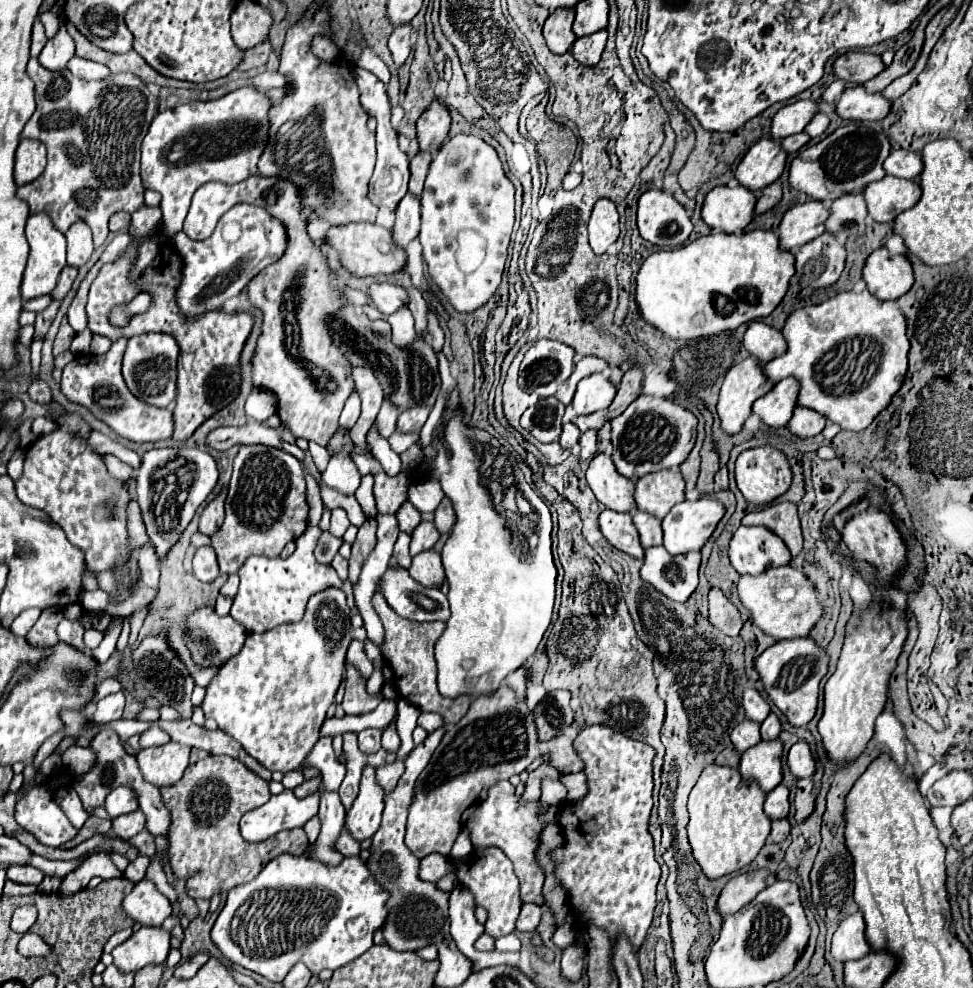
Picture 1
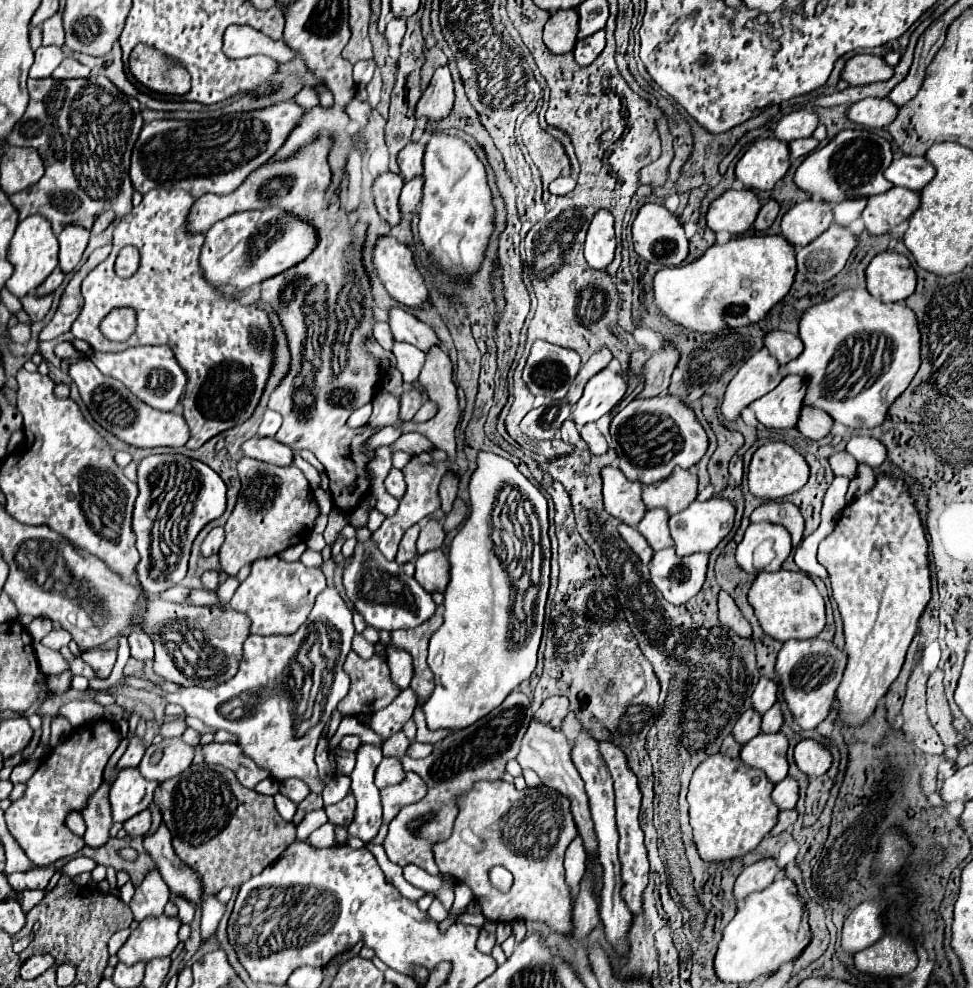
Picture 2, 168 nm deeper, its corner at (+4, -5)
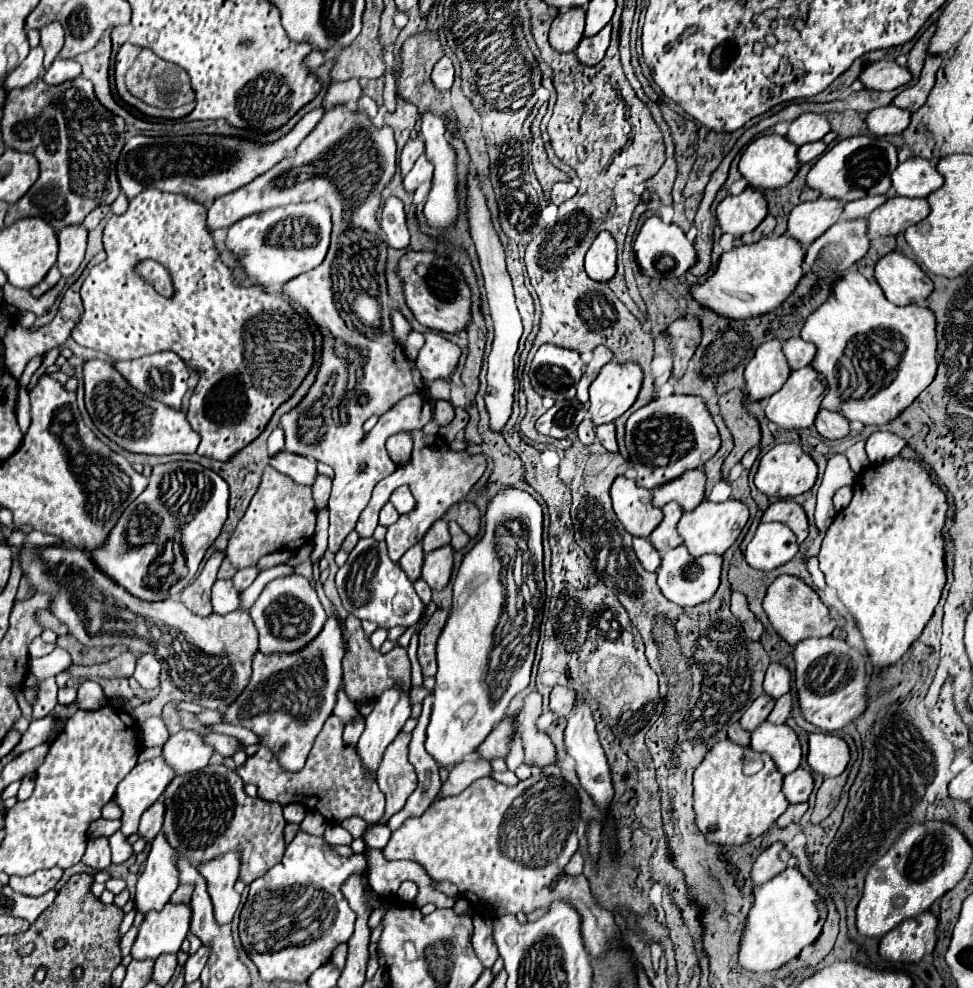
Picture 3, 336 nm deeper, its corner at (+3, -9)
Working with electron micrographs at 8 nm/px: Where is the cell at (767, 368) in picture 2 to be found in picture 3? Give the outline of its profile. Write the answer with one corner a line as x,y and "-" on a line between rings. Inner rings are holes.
781,341
763,343
755,357
745,367
745,395
747,401
769,399
789,379
789,365
781,351

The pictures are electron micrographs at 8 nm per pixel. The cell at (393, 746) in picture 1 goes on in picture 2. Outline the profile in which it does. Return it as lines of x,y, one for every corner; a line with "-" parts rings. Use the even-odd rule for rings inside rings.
404,689
388,707
372,715
370,721
372,731
378,733
382,739
402,731
402,725
412,717
416,703
418,703
418,695
412,689

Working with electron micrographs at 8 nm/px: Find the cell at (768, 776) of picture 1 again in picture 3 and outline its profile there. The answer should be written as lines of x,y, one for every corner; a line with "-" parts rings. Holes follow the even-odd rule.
761,723
759,729
751,733
751,749
757,753
767,753
775,761
781,775
789,775
799,767
801,747
797,735
787,725

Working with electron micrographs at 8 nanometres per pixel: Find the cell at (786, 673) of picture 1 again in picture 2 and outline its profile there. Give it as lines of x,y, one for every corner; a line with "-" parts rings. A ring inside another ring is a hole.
820,637
804,639
804,641
786,641
778,661
776,671
780,677
780,685
784,687
784,699
788,709
792,711
796,723
802,729
816,729
820,725
836,701
836,689
842,681
842,673
846,669
846,651
836,645
822,641

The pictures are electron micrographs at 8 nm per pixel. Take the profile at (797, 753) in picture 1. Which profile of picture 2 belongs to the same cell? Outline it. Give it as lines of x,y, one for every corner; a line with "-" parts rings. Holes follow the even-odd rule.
802,739
794,749
794,759
798,769
804,771
808,777
824,775
832,765
830,751
814,739

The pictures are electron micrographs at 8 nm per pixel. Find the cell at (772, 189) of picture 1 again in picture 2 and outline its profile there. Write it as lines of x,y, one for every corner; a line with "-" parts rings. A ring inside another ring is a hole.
768,201
766,205
762,205
762,209
760,209
760,213
758,213
756,221
754,221
754,229
756,231
766,231
774,223
776,217
778,217
778,203

